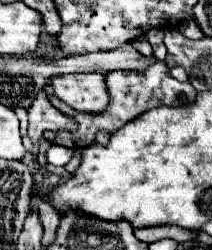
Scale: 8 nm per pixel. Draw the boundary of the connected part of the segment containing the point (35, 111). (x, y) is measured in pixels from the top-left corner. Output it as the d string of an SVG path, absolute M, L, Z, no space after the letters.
M45 91L37 93L33 105L29 107L29 137L33 141L33 161L37 161L39 155L39 141L43 139L43 132L46 130L58 131L60 129L68 129L75 131L77 129L77 121L65 113L61 113L59 109L53 109Z

